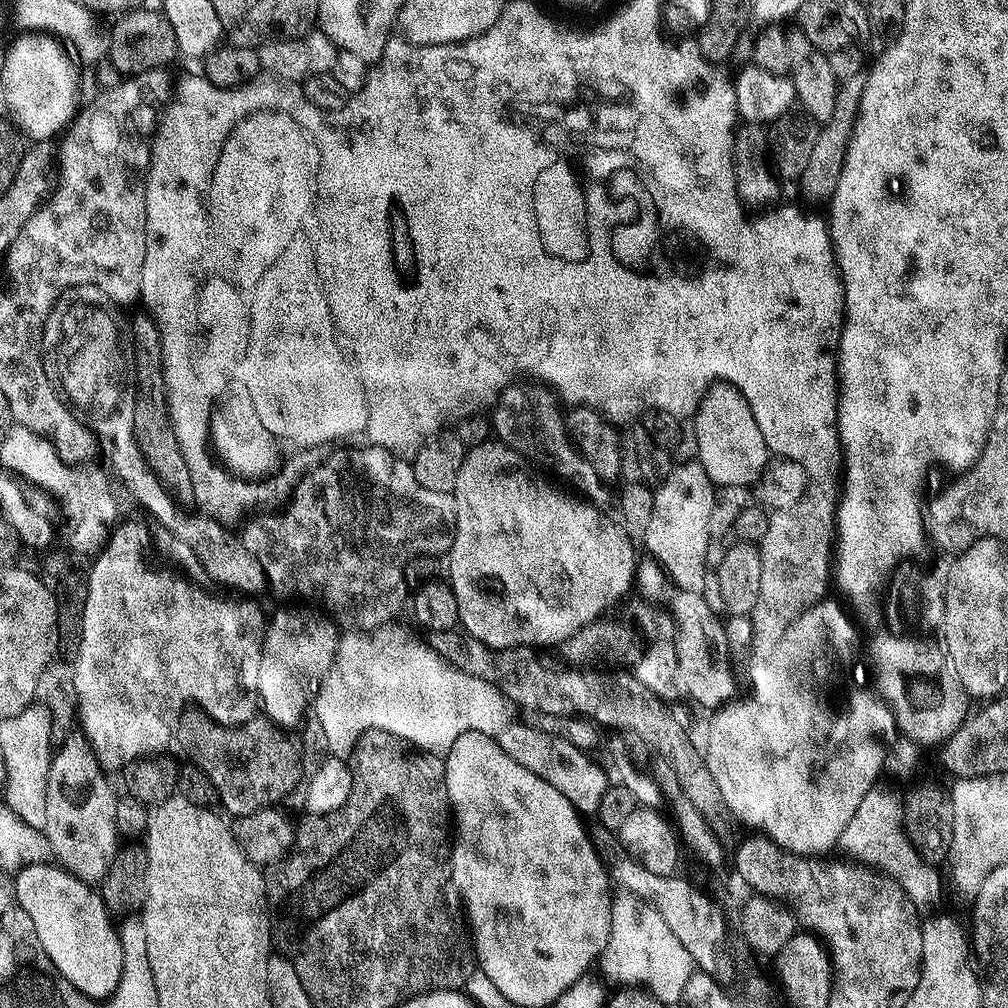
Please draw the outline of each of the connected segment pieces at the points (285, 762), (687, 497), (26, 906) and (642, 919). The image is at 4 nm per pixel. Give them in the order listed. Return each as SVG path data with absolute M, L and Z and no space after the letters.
M196 706L180 713L174 729L175 743L180 743L187 759L210 778L219 807L224 807L223 811L232 818L254 814L287 801L289 792L301 783L297 741L287 740L283 735L287 736L263 715L257 714L245 724L225 726Z
M695 458L689 460L689 464L678 465L668 477L665 475L659 481L660 489L657 487L652 497L652 517L648 519L646 531L648 531L648 548L653 552L649 553L664 569L667 579L671 583L673 580L676 583L673 585L681 592L703 593L706 586L704 559L708 556L708 539L712 536L712 515L716 512L718 492L706 470L702 470L700 461Z
M56 862L24 867L15 873L14 887L16 901L20 903L26 918L30 918L42 950L50 958L50 962L54 962L62 978L66 978L70 986L74 986L91 1000L107 1001L122 978L122 942L117 925L114 922L112 925L113 917L103 895L93 885L82 882L74 873L67 872Z
M621 891L612 898L610 938L600 952L598 968L624 986L639 986L666 1006L679 1005L680 995L693 974L694 965L686 946L670 934L670 926L644 900Z

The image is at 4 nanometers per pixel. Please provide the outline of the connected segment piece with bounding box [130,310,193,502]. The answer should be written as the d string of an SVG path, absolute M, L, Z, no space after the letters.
M141 310L132 320L130 347L136 367L136 441L154 474L158 474L169 492L181 502L191 501L190 456L178 446L178 434L174 434L174 420L166 398L162 338L156 321L147 311Z

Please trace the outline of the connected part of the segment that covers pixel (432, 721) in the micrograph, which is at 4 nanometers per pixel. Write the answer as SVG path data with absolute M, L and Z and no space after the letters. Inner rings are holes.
M392 622L387 626L375 628L372 631L349 631L341 635L340 645L336 651L334 662L330 670L320 681L320 690L316 693L314 701L314 719L320 723L322 730L326 730L326 742L328 743L329 753L336 758L351 757L352 749L355 748L358 738L363 732L369 732L371 728L377 728L383 732L389 732L390 735L396 736L399 740L406 740L414 748L423 748L425 752L435 752L437 754L447 754L450 746L462 734L467 732L481 732L487 736L499 737L500 731L507 724L513 723L514 713L513 705L500 693L497 688L490 686L490 682L482 682L482 678L474 678L466 674L461 668L455 668L448 660L444 660L433 650L431 643L427 639L419 640L414 633L408 628L399 628L398 623ZM356 664L368 664L364 668L364 673L360 676L360 684L356 681Z

